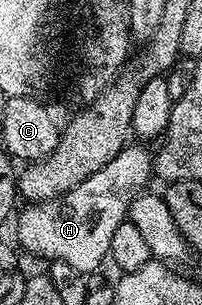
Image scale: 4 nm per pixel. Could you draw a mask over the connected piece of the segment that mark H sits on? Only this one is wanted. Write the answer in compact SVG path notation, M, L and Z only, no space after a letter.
M128 144L125 146L124 150L120 151L119 154L115 156L107 164L107 166L101 167L99 170L95 172L93 175L89 175L87 179L79 184L79 186L73 188L65 195L61 195L59 198L49 199L43 201L43 203L37 203L28 205L25 207L26 209L16 217L17 220L17 238L20 244L29 252L41 256L43 258L47 258L48 261L65 261L69 266L75 268L75 270L79 270L82 275L86 276L90 274L90 272L98 271L103 265L102 262L105 262L108 259L110 244L112 235L115 234L115 230L118 229L119 225L126 221L128 217L129 208L134 203L134 201L141 195L141 193L150 185L148 184L149 180L152 181L153 178L153 164L152 164L152 153L147 152L143 147L144 145L138 144L139 146L135 146L135 144Z

